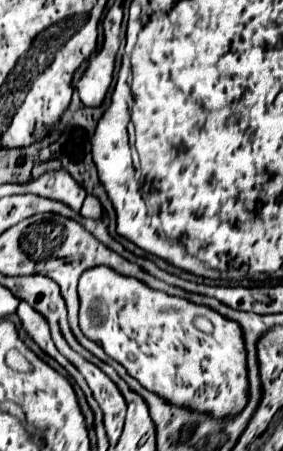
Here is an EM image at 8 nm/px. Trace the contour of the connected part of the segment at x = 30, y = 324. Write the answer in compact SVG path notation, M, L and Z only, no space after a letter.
M26 304L26 310L20 310L20 308L18 308L16 312L18 312L20 320L22 320L24 330L32 336L32 340L34 340L48 356L52 356L58 364L62 364L62 366L68 370L68 374L72 376L70 362L56 350L56 346L54 346L54 342L52 342L52 336L50 336L50 330L48 330L48 322L42 318L42 314L38 314L36 310L32 310L28 304Z

